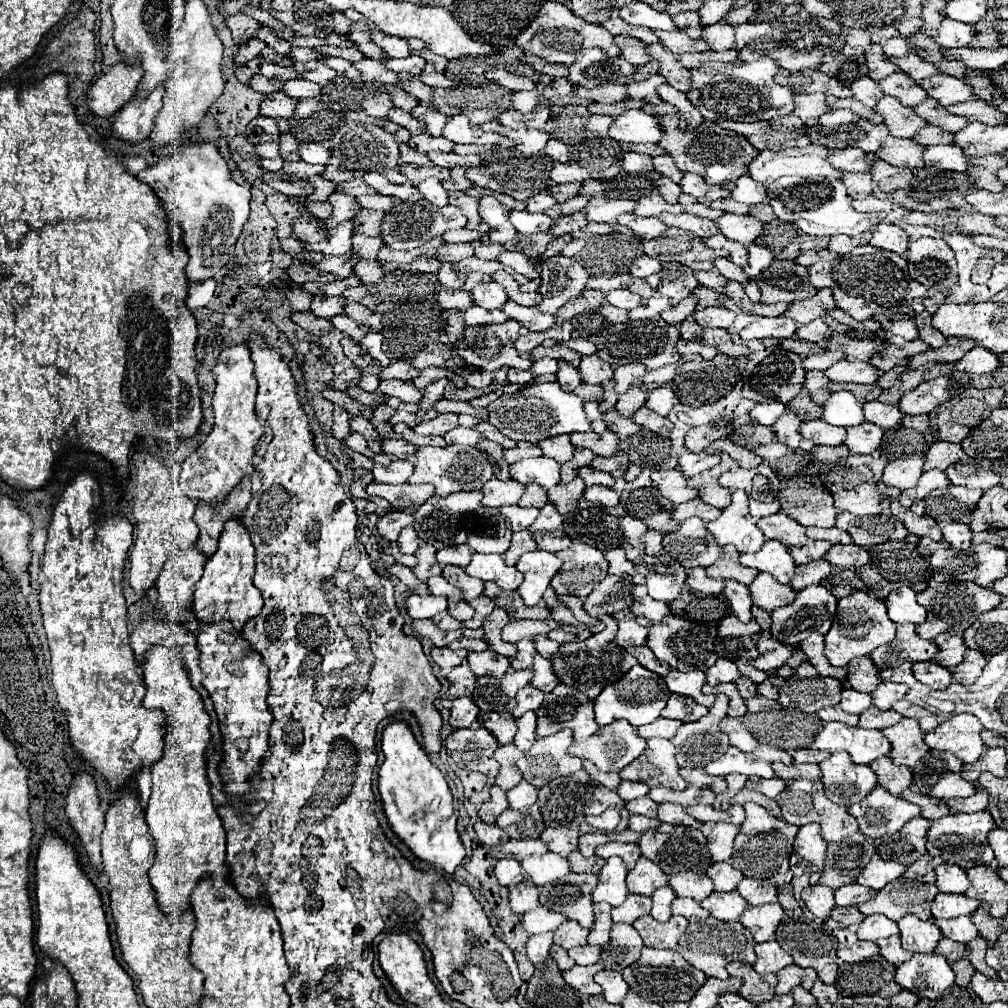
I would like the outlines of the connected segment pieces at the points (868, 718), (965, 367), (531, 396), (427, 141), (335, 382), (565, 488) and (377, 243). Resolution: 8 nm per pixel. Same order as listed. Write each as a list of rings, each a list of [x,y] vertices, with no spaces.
[[[871,706],[871,708],[867,708],[861,716],[859,716],[859,728],[877,728],[877,730],[881,730],[881,728],[887,728],[887,726],[893,726],[893,724],[897,724],[901,720],[901,716],[897,714],[897,712],[891,712],[891,710],[879,710],[879,708],[875,708],[875,706]]]
[[[981,346],[971,348],[961,360],[955,362],[955,370],[967,372],[967,374],[989,374],[997,370],[997,366],[999,366],[997,356]]]
[[[533,382],[515,394],[501,394],[487,406],[489,424],[511,440],[537,442],[547,436],[589,432],[589,420],[583,412],[583,400],[573,392],[563,392],[557,382]]]
[[[419,134],[419,136],[411,136],[411,140],[407,142],[409,148],[417,150],[417,152],[431,152],[431,150],[439,150],[439,152],[451,152],[455,148],[453,142],[447,142],[443,136],[439,138],[433,138],[429,134]]]
[[[351,366],[351,368],[347,368],[345,372],[337,374],[337,376],[329,382],[329,386],[331,386],[333,390],[347,390],[347,388],[351,388],[351,386],[357,386],[359,378],[361,378],[361,370],[355,368],[355,366]]]
[[[573,478],[567,484],[557,484],[555,488],[547,490],[547,500],[557,508],[561,514],[569,514],[575,510],[577,500],[583,496],[585,484],[581,478]]]
[[[361,234],[353,236],[351,242],[353,242],[353,250],[351,250],[351,252],[353,252],[359,260],[361,260],[361,258],[365,258],[365,260],[375,260],[379,248],[383,246],[383,242],[381,242],[379,238],[369,238],[369,236],[361,236]]]

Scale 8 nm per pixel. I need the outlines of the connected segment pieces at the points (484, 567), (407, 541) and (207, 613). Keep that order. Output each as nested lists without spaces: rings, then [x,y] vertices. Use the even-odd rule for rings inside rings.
[[[473,554],[465,572],[483,582],[491,580],[501,590],[517,590],[523,582],[523,574],[515,566],[507,566],[499,554]]]
[[[409,526],[409,528],[403,528],[403,532],[399,532],[399,540],[397,540],[397,546],[403,554],[415,554],[417,546],[419,546],[419,538],[417,538],[417,532]]]
[[[229,520],[225,524],[225,532],[219,538],[217,552],[207,560],[203,576],[197,582],[193,602],[195,618],[203,624],[227,620],[233,624],[237,632],[241,632],[245,622],[255,618],[263,608],[263,598],[253,584],[253,574],[255,574],[255,548],[249,540],[249,534],[239,520]]]

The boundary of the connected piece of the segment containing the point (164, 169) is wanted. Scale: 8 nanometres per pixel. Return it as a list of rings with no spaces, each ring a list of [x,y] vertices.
[[[213,142],[205,144],[187,144],[183,146],[183,152],[177,156],[161,158],[153,166],[145,168],[139,174],[141,182],[147,182],[155,196],[161,200],[161,206],[167,212],[169,226],[175,232],[175,244],[179,248],[185,248],[189,254],[187,262],[187,278],[191,282],[203,282],[209,278],[221,278],[225,272],[225,266],[231,256],[231,248],[235,246],[243,224],[249,218],[249,202],[251,202],[251,192],[245,186],[239,186],[237,182],[231,180],[229,166],[217,152],[217,146]]]

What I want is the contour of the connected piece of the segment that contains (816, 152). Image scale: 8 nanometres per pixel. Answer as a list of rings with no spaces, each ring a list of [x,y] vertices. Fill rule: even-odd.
[[[809,144],[803,148],[789,148],[789,150],[763,150],[751,164],[747,166],[747,174],[751,174],[757,182],[775,182],[777,178],[791,174],[791,176],[831,176],[841,178],[841,172],[827,162],[827,154],[833,150],[817,144]]]

